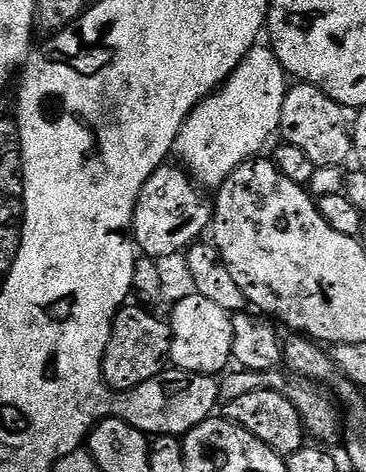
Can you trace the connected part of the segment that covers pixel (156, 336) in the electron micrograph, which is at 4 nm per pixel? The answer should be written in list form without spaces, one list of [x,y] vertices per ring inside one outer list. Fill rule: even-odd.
[[[127,304],[111,323],[111,339],[103,357],[103,380],[112,391],[132,390],[145,380],[153,380],[164,373],[171,357],[171,328],[166,321],[154,318],[147,310]]]

